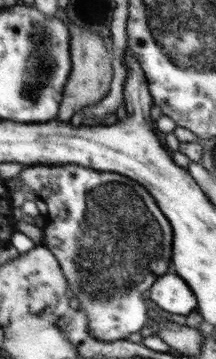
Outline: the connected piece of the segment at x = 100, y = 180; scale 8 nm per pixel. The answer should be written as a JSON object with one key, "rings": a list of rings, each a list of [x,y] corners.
{"rings":[[[42,164],[31,165],[22,170],[16,178],[16,186],[28,187],[28,191],[34,191],[37,198],[48,205],[46,223],[42,228],[42,245],[54,254],[67,278],[69,289],[84,307],[88,315],[89,334],[96,340],[110,342],[127,338],[130,334],[142,330],[148,320],[146,312],[150,310],[144,304],[144,294],[150,290],[160,275],[171,270],[172,258],[173,228],[166,216],[160,212],[152,195],[126,176],[94,171],[74,164],[56,167]]]}

